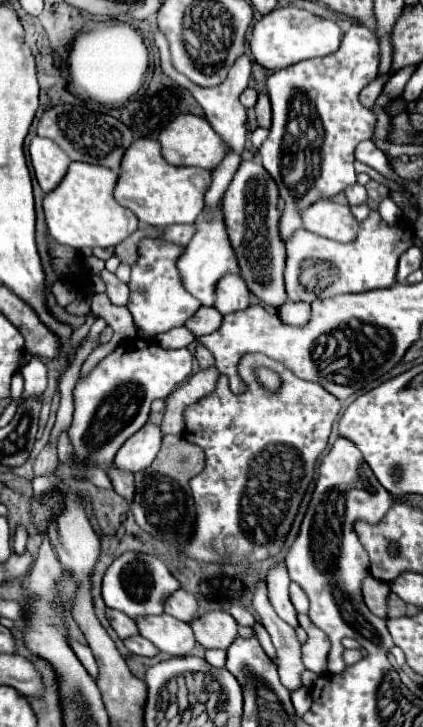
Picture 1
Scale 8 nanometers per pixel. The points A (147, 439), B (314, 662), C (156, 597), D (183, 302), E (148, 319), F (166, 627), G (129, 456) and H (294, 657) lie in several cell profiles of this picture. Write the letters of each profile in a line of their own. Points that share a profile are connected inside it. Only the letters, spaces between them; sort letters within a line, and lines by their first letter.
A G
B
C
D E
F
H

